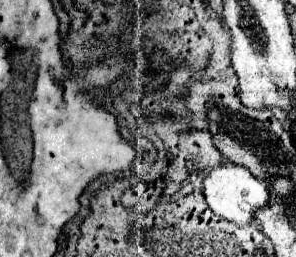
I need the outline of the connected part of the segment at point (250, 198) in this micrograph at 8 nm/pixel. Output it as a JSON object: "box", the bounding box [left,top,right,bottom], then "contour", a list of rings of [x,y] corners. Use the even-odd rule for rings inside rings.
{"box":[203,161,269,225],"contour":[[[223,161],[215,167],[211,167],[203,179],[203,195],[205,195],[211,211],[237,225],[249,225],[253,221],[255,209],[267,205],[267,201],[269,201],[267,187],[269,187],[267,181],[259,181],[243,165],[237,165],[231,161]]]}

